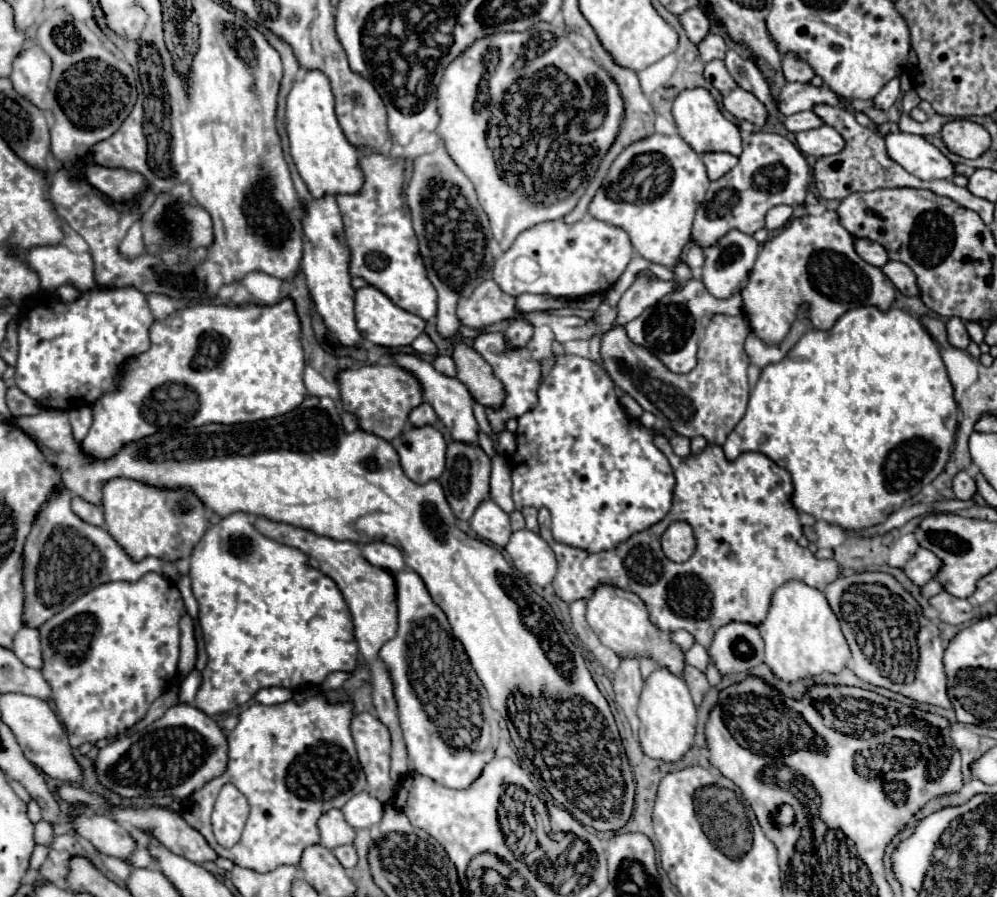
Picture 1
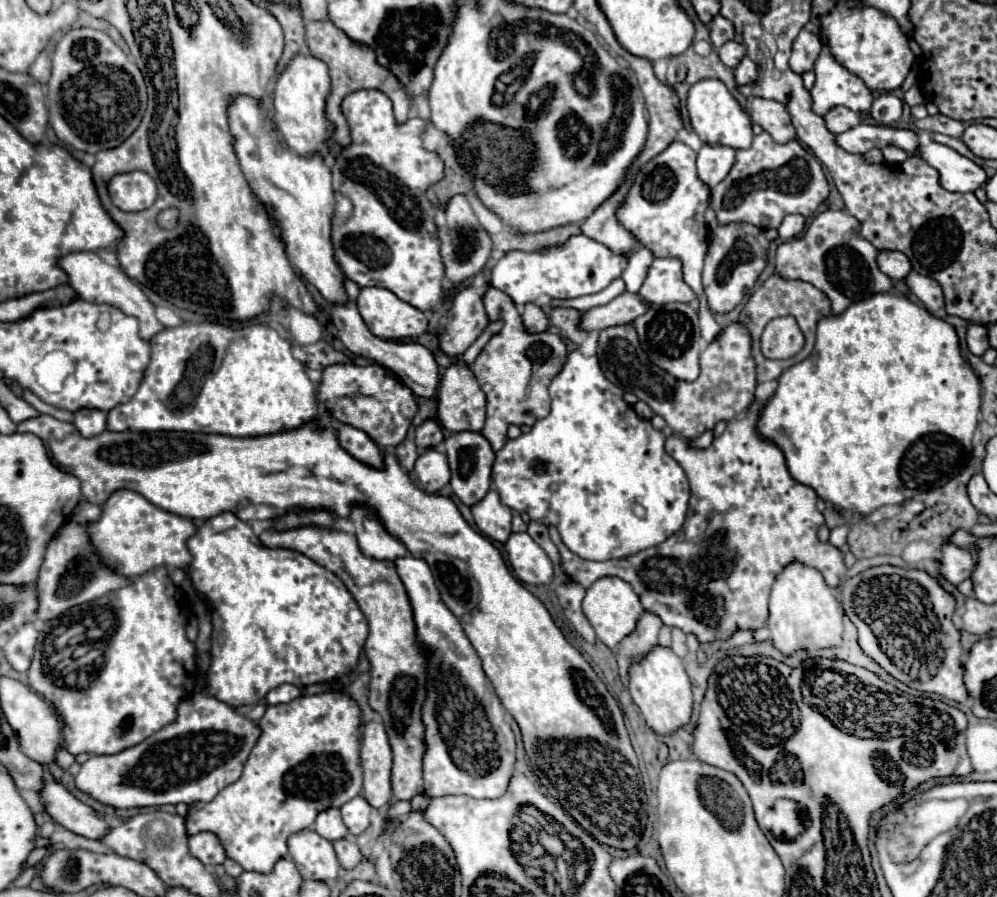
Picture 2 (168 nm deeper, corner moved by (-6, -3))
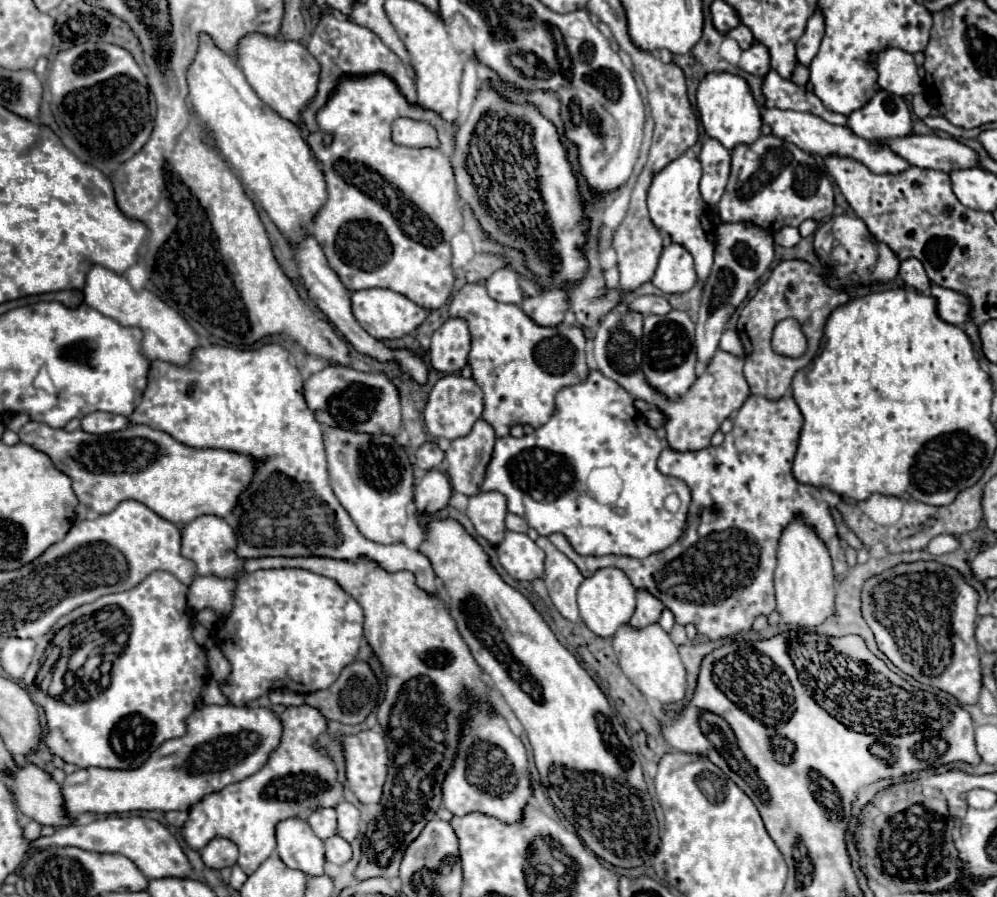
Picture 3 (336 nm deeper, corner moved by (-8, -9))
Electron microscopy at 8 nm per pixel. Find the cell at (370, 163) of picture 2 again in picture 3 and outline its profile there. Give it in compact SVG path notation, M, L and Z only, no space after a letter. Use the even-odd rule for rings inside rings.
M377 72L377 74L369 74L369 76L341 76L341 78L339 78L339 80L337 80L337 86L335 86L335 90L333 90L333 94L331 94L331 96L329 96L329 100L327 100L327 102L325 102L325 106L323 106L323 108L319 108L319 110L317 110L317 116L315 116L315 118L317 118L317 124L319 124L319 130L317 130L317 132L313 132L313 134L309 134L309 138L307 138L307 142L309 142L309 148L311 148L311 152L313 152L313 156L315 156L315 158L317 158L317 162L321 162L321 172L323 172L323 176L325 176L325 182L327 182L327 202L325 202L325 204L323 204L323 206L321 206L321 210L319 210L319 212L317 212L317 214L315 214L315 218L313 218L313 224L311 224L311 234L313 234L313 236L315 236L315 238L317 238L317 242L319 242L319 244L321 244L321 248L323 248L323 252L325 252L325 256L327 256L327 262L329 262L329 266L331 266L331 268L333 268L333 270L335 270L335 272L337 272L337 276L339 276L339 280L341 280L341 282L343 282L343 284L345 284L345 288L349 288L349 290L351 290L351 292L355 292L355 290L363 290L363 288L387 288L387 290L393 290L393 292L399 292L399 294L403 294L403 296L407 296L407 298L409 298L409 300L413 300L413 302L415 302L415 304L419 304L419 306L423 306L423 308L427 308L427 310L435 310L435 308L441 308L441 306L443 306L443 305L444 305L444 304L446 304L446 303L447 303L447 301L448 301L448 300L449 300L449 299L450 299L450 298L451 298L451 296L453 296L453 295L454 295L454 294L455 294L455 293L456 293L456 292L458 292L458 291L459 291L459 290L455 290L455 285L454 285L454 283L455 283L455 273L454 273L454 271L453 271L453 262L452 262L452 260L453 260L453 253L452 253L452 248L451 248L451 244L458 244L458 243L451 243L451 240L453 240L453 239L454 239L454 238L455 238L455 237L456 237L456 236L458 236L458 237L459 237L459 236L465 236L465 238L466 238L466 233L464 233L464 231L463 231L463 204L461 204L461 200L459 200L459 198L457 198L457 190L455 190L455 178L453 178L453 168L451 168L451 144L453 144L453 140L451 140L451 124L449 124L449 122L445 122L445 120L443 120L443 118L441 118L441 116L439 116L439 114L437 114L437 112L433 112L433 110L427 110L427 108L421 108L421 106L419 106L419 104L411 104L411 102L407 102L407 98L405 98L405 96L403 96L403 94L401 94L401 90L399 90L399 88L397 88L397 84L395 84L395 82L393 82L393 80L391 80L391 78L389 78L389 76L387 76L387 74L381 74L381 72ZM401 116L405 116L405 118L413 118L413 120L425 120L425 122L429 122L429 124L431 124L431 126L433 126L433 128L435 128L435 130L437 130L437 134L439 134L439 140L441 140L441 146L439 146L439 148L423 148L423 150L411 150L411 148L405 148L405 146L397 146L397 144L395 144L395 142L393 142L393 140L391 140L391 124L393 124L393 120L397 120L397 118L401 118ZM325 134L333 134L333 142L331 142L331 146L327 146L327 148L325 148L325 146L323 146L323 144L321 144L321 140L323 140L323 136L325 136Z

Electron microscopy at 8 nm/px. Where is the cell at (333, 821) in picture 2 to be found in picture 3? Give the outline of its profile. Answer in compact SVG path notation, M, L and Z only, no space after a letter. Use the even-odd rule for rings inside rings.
M317 808L317 810L309 816L307 824L311 826L311 830L313 830L321 840L331 838L331 836L337 834L337 816L335 816L335 810L333 810L333 808Z

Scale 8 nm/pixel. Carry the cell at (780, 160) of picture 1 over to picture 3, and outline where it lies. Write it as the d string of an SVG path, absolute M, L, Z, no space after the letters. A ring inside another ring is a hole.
M773 134L731 150L731 176L719 200L719 216L723 222L751 222L775 234L783 226L799 226L807 218L827 220L833 208L831 182L823 164L813 154Z

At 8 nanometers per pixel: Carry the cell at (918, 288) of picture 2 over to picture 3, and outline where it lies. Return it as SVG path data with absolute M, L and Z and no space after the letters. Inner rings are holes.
M931 286L931 294L937 298L937 310L939 316L955 326L965 326L969 320L969 298L961 296L959 292Z

